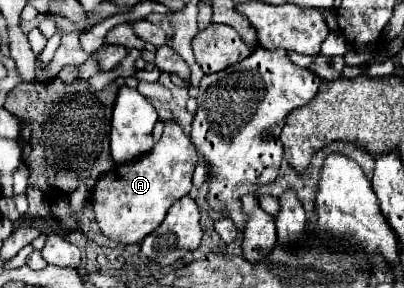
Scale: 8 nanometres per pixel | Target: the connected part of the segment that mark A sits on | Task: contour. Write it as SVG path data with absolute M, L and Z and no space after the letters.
M174 119L162 123L164 133L150 153L130 163L114 165L112 171L100 175L92 191L96 223L100 231L116 243L140 243L164 221L172 203L192 189L192 173L198 165L196 149Z

